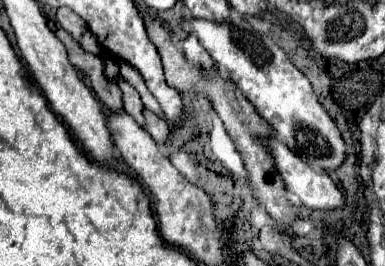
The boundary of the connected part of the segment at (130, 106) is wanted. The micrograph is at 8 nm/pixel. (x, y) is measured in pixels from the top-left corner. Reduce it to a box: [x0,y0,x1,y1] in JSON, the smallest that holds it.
[117,78,145,128]

